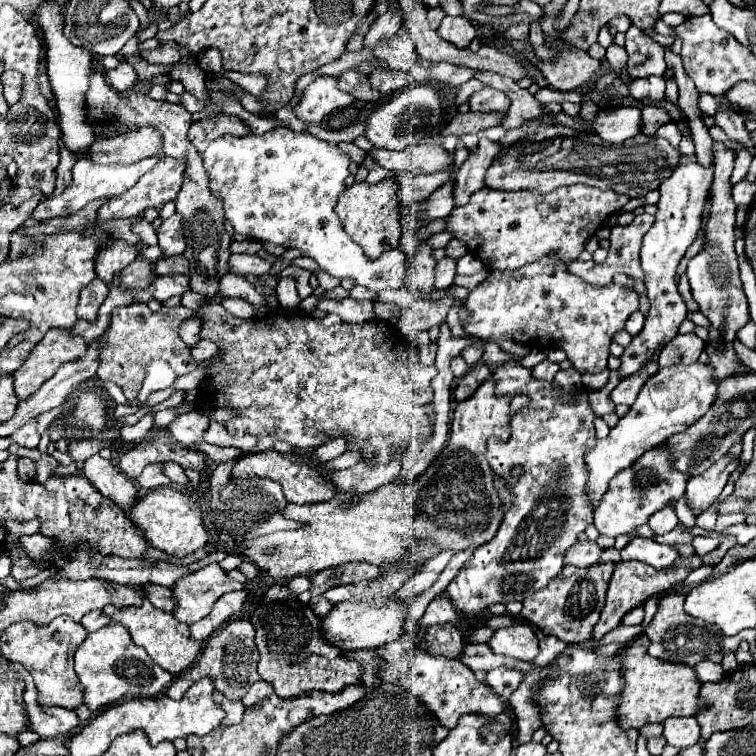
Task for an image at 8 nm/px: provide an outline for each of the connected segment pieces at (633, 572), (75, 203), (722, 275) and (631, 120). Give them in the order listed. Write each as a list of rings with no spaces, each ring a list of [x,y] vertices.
[[[730,536],[730,538],[722,540],[722,544],[720,544],[714,552],[710,552],[710,554],[706,554],[706,556],[694,556],[694,558],[678,558],[678,564],[676,564],[676,566],[666,568],[666,570],[660,570],[660,572],[654,570],[652,566],[642,564],[642,562],[636,562],[636,560],[626,560],[626,562],[620,560],[620,562],[616,562],[616,568],[614,568],[614,574],[612,574],[612,580],[610,580],[610,586],[608,586],[608,594],[606,594],[606,604],[604,604],[604,608],[602,608],[602,612],[600,612],[600,620],[598,620],[598,624],[594,626],[592,636],[590,636],[588,640],[584,640],[582,644],[578,644],[578,646],[580,646],[580,648],[590,648],[590,650],[596,648],[596,642],[600,642],[610,630],[614,630],[614,628],[620,624],[620,620],[624,618],[624,614],[628,614],[632,608],[644,604],[650,596],[660,594],[660,592],[664,592],[664,590],[668,590],[668,588],[680,584],[680,582],[682,582],[692,570],[696,570],[698,566],[702,566],[702,564],[718,564],[720,558],[722,558],[734,544],[736,544],[736,538]]]
[[[150,156],[150,158],[144,158],[144,160],[138,160],[134,164],[124,164],[124,162],[118,162],[118,164],[110,164],[110,166],[100,166],[100,164],[94,164],[94,162],[82,162],[78,160],[76,166],[74,166],[74,178],[70,182],[70,186],[56,198],[48,198],[48,200],[42,200],[36,210],[34,210],[34,218],[36,220],[48,220],[48,218],[56,218],[56,216],[70,216],[74,214],[76,210],[80,210],[82,206],[98,200],[98,198],[104,198],[104,196],[114,196],[114,194],[122,194],[122,190],[128,190],[132,188],[140,176],[144,176],[146,172],[150,172],[156,164],[160,162],[158,156]]]
[[[722,142],[714,144],[714,180],[708,188],[708,204],[710,204],[710,214],[706,218],[706,224],[702,228],[702,236],[704,236],[704,248],[690,258],[688,268],[686,268],[686,276],[690,280],[690,288],[692,288],[692,296],[698,302],[702,314],[712,322],[710,328],[710,340],[706,342],[706,352],[710,354],[710,364],[716,368],[718,378],[726,378],[728,374],[736,374],[738,372],[738,360],[736,360],[736,352],[732,348],[734,336],[736,332],[750,320],[748,314],[748,302],[746,302],[746,294],[742,290],[742,282],[740,282],[740,274],[738,274],[738,260],[736,260],[736,252],[734,252],[734,214],[736,214],[736,204],[732,200],[732,184],[730,184],[730,176],[732,176],[732,168],[734,168],[734,152],[724,146]]]
[[[624,106],[624,108],[602,112],[588,126],[606,142],[624,142],[628,138],[642,134],[640,108]]]

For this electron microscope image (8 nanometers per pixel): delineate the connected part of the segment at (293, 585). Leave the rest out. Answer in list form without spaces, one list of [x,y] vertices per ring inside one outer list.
[[[294,576],[290,582],[288,582],[288,588],[294,592],[294,594],[300,594],[304,590],[310,588],[310,578],[308,576]]]

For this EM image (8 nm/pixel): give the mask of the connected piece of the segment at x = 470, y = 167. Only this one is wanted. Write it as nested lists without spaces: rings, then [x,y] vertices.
[[[480,138],[478,152],[470,154],[468,160],[464,162],[464,166],[456,174],[456,190],[454,190],[456,192],[454,194],[456,206],[466,204],[470,200],[470,196],[484,186],[482,174],[486,172],[486,166],[490,166],[494,154],[498,154],[498,148],[500,148],[498,142],[492,142],[488,138]]]

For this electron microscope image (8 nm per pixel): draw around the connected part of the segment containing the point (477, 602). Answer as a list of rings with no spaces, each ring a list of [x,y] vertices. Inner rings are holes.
[[[516,360],[496,366],[494,380],[498,382],[498,394],[514,396],[518,392],[524,392],[530,396],[530,404],[510,416],[510,438],[506,442],[496,436],[490,436],[486,444],[486,458],[492,470],[498,476],[510,478],[512,466],[520,466],[520,478],[512,486],[514,494],[512,508],[504,514],[504,520],[496,536],[490,542],[476,548],[472,558],[464,562],[458,576],[446,588],[446,594],[452,600],[456,612],[468,618],[480,616],[482,612],[486,612],[490,604],[524,600],[536,590],[544,588],[550,580],[554,580],[560,574],[566,550],[578,540],[578,534],[592,524],[592,510],[590,506],[586,506],[586,502],[582,502],[582,486],[586,482],[586,470],[582,470],[582,458],[586,450],[590,450],[590,446],[594,446],[596,442],[594,424],[592,424],[596,416],[586,404],[586,396],[582,396],[582,402],[556,400],[556,386],[534,380],[530,370],[520,366],[520,362]]]

